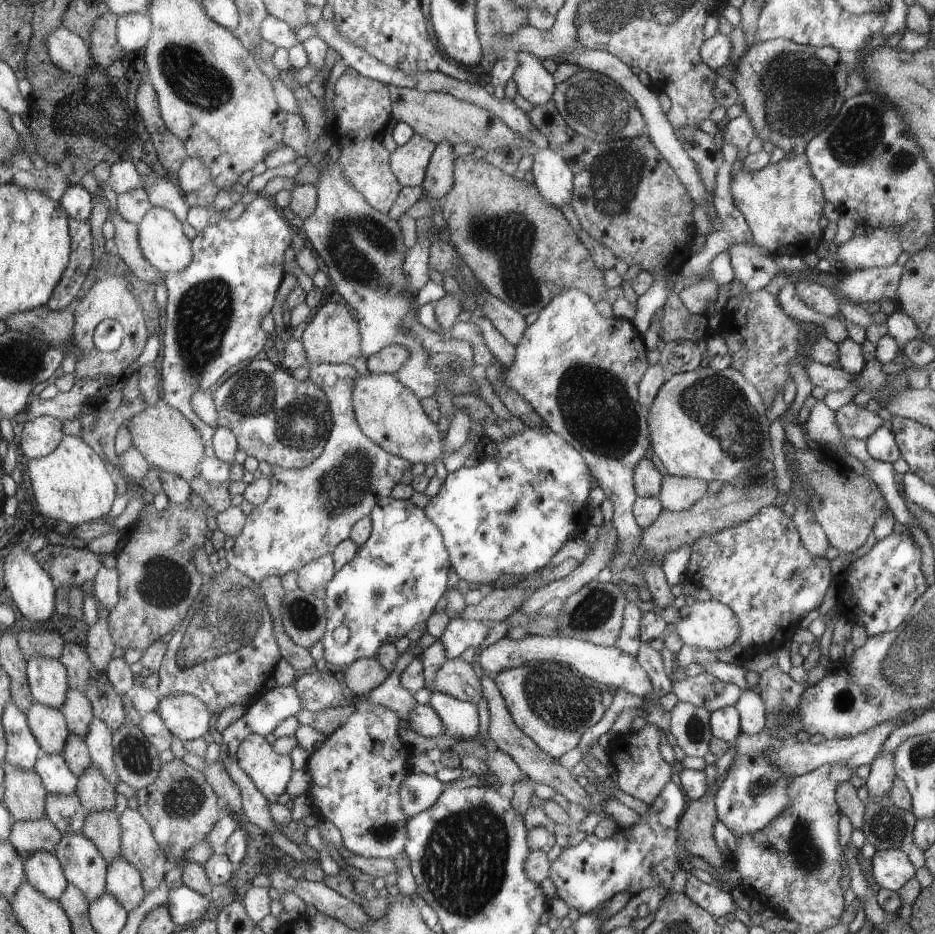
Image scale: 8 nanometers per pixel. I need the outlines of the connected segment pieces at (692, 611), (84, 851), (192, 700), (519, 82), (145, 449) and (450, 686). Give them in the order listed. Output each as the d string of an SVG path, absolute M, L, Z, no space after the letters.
M713 599L708 602L696 601L694 604L685 604L680 608L678 619L672 625L684 645L698 646L714 653L724 652L724 648L730 648L740 635L739 616L727 605Z
M82 832L62 836L55 854L63 864L67 884L78 886L90 904L104 894L110 866L96 844Z
M170 694L159 700L158 714L168 731L182 741L206 736L215 726L212 712L192 694Z
M518 52L518 70L514 72L514 84L522 98L534 106L542 106L552 100L554 80L552 74L544 70L540 60L532 54Z
M160 401L156 406L147 406L123 424L132 436L132 446L153 468L170 472L188 482L197 477L198 464L204 458L204 444L200 432L196 432L196 428L180 412Z
M458 657L448 659L434 676L434 691L478 705L483 693L474 668Z

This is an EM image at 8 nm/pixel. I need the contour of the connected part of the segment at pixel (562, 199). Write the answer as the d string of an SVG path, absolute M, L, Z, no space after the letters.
M548 146L537 150L532 166L534 183L552 206L568 206L572 201L573 173L567 159Z

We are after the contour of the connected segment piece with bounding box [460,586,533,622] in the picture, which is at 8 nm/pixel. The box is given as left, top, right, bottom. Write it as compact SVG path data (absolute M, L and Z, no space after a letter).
M508 588L507 590L496 590L488 596L482 596L477 605L466 606L460 614L460 619L476 621L507 620L518 608L532 596L533 590L522 590L522 588Z

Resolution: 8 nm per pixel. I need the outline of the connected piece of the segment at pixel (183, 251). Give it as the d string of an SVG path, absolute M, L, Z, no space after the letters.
M162 207L150 208L150 212L138 224L137 232L138 243L140 244L142 254L144 254L144 258L160 273L173 275L176 272L186 270L192 264L195 256L193 250L194 244L184 234L183 223L170 210Z

